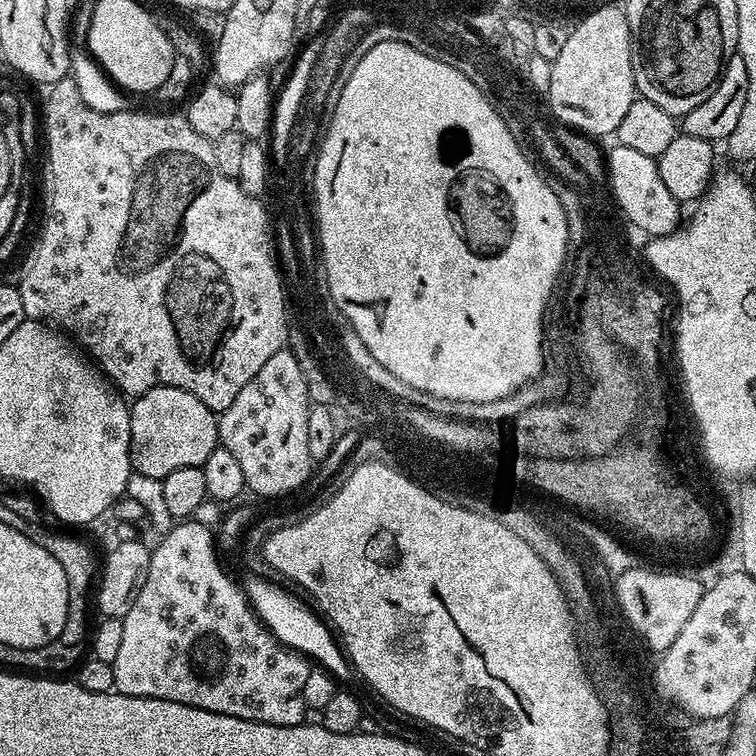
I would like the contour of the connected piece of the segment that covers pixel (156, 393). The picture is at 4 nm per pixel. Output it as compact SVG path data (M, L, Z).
M155 388L131 401L132 462L137 473L163 480L166 474L182 470L182 466L199 468L218 446L217 417L194 394L177 388Z

